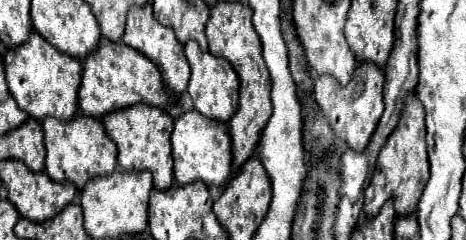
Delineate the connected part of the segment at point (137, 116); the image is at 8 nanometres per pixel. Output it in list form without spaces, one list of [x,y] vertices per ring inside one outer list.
[[[134,104],[132,108],[122,108],[102,116],[102,124],[106,128],[108,138],[118,148],[118,166],[128,172],[150,170],[154,176],[154,188],[166,190],[172,186],[174,172],[172,172],[172,146],[170,146],[170,132],[174,128],[174,120],[168,116],[166,110],[148,106],[148,104]]]

